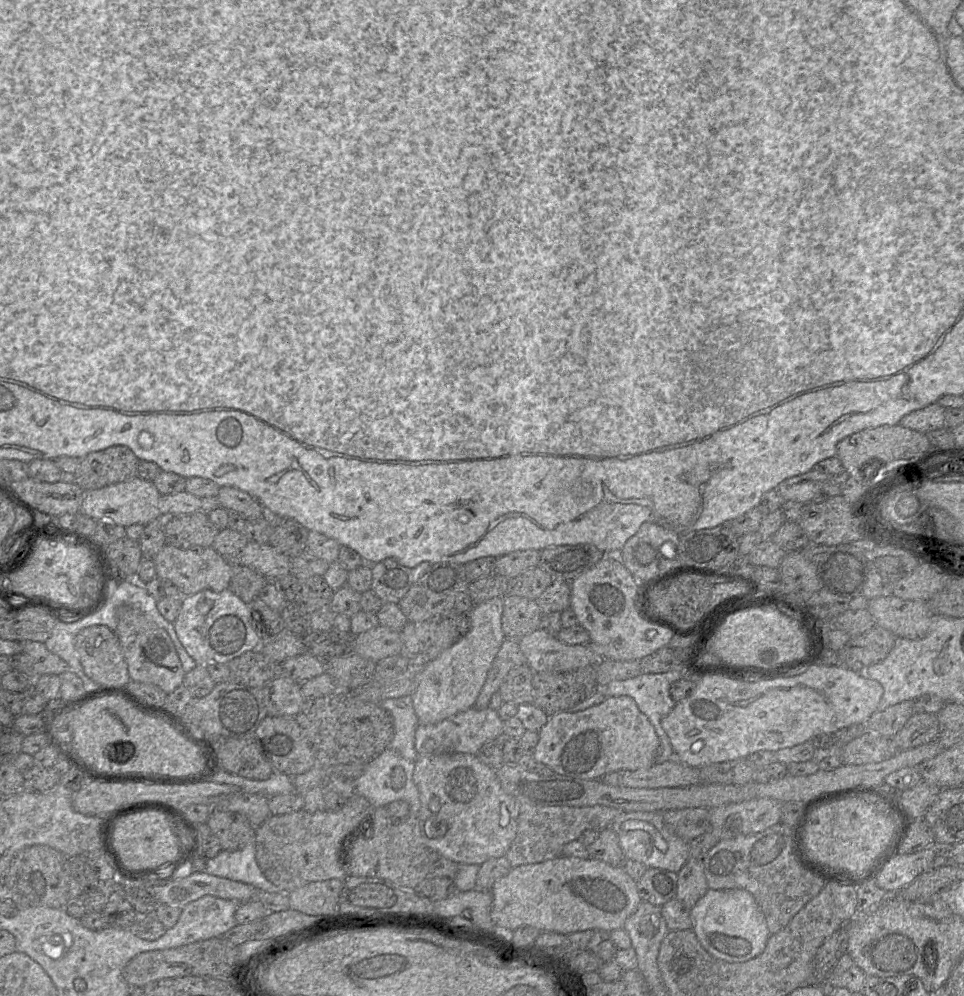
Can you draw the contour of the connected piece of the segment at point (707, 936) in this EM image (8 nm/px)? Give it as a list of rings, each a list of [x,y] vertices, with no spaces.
[[[708,889],[691,909],[691,929],[711,956],[730,963],[760,955],[770,936],[764,914],[753,895],[744,889]]]

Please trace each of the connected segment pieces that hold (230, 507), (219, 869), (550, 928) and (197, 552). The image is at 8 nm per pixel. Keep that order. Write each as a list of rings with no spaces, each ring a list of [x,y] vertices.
[[[220,487],[217,499],[220,506],[229,512],[237,512],[246,520],[265,516],[266,510],[261,503],[247,492],[235,487]]]
[[[255,842],[237,851],[221,850],[214,858],[207,859],[205,872],[252,885],[264,892],[278,891],[278,888],[264,876],[256,861]]]
[[[563,855],[540,863],[525,864],[513,867],[507,875],[503,876],[494,883],[490,889],[490,893],[492,895],[490,915],[492,920],[501,929],[502,932],[513,932],[515,929],[521,926],[531,926],[537,928],[541,932],[557,932],[563,935],[585,930],[612,931],[615,929],[623,928],[626,919],[635,912],[638,905],[642,901],[637,891],[636,882],[618,866],[611,866],[597,859],[580,859],[577,857],[567,857]]]
[[[166,544],[153,558],[156,577],[160,580],[169,580],[181,593],[187,597],[203,590],[222,592],[229,588],[232,577],[232,563],[227,561],[212,547],[179,549]]]

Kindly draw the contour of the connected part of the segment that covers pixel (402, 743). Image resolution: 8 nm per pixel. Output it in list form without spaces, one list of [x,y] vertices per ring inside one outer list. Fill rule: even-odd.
[[[411,696],[389,698],[380,705],[390,712],[393,718],[394,735],[389,748],[403,758],[415,762],[418,753],[415,748],[415,732],[419,725]]]

